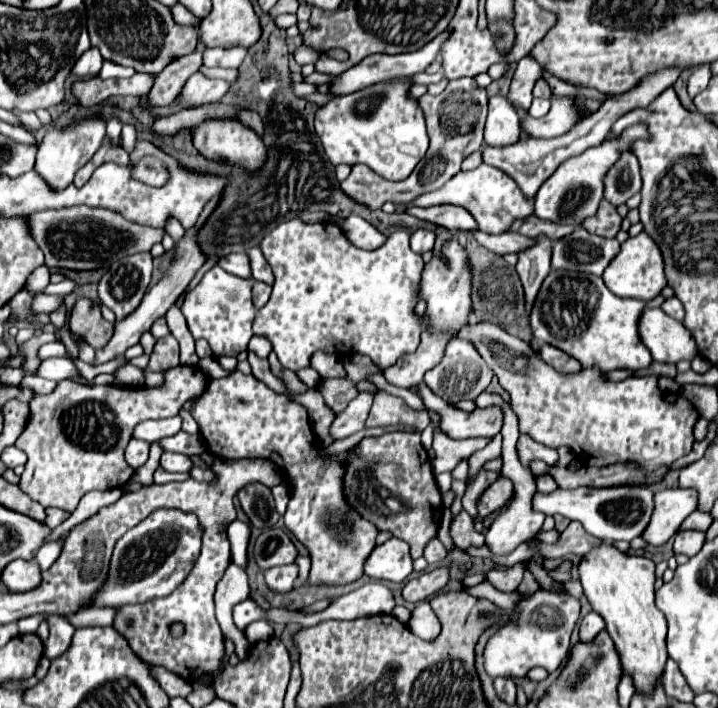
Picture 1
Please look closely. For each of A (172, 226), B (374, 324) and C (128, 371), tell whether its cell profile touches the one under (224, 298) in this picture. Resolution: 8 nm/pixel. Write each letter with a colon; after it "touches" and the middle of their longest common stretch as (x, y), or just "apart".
A: apart
B: touches (253, 322)
C: apart

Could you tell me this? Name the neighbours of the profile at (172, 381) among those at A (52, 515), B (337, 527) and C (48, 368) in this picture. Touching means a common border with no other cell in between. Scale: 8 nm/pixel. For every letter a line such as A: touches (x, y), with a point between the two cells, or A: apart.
A: touches (58, 508)
B: touches (204, 390)
C: touches (74, 381)

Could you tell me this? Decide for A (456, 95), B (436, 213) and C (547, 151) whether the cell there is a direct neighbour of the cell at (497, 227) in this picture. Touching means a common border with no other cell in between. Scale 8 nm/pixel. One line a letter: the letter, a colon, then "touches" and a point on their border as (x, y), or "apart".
A: touches (429, 191)
B: touches (446, 204)
C: touches (511, 179)

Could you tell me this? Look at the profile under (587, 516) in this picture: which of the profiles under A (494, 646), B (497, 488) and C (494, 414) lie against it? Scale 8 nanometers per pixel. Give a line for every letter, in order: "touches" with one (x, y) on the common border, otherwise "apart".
A: apart
B: apart
C: apart

